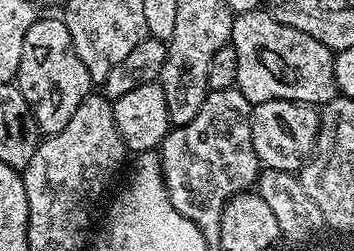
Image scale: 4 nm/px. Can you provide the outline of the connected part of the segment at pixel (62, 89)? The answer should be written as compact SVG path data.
M36 18L35 24L25 33L25 45L21 45L21 65L17 86L31 107L40 132L44 136L56 135L69 125L69 117L77 113L77 105L92 90L91 74L81 65L81 57L73 49L69 29L62 18Z

